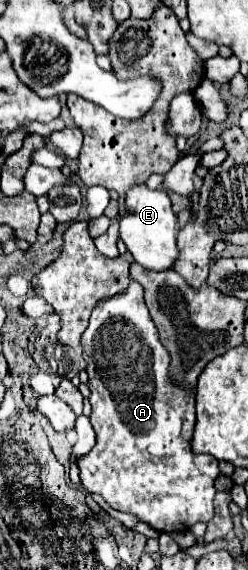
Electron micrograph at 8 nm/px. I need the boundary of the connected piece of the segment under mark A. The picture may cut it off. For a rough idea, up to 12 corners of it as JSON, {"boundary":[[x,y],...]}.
{"boundary":[[139,282],[81,346],[85,490],[157,532],[213,518],[195,390],[169,382]]}

